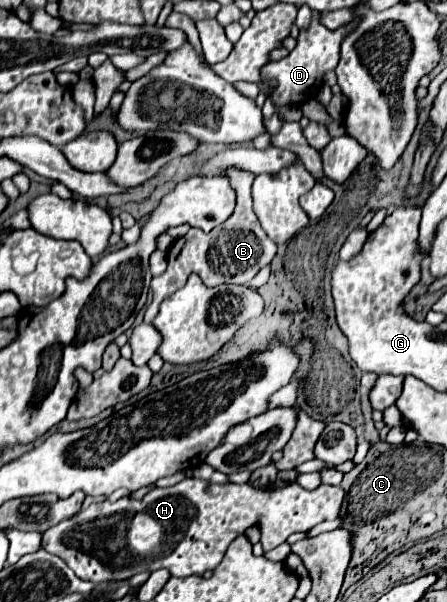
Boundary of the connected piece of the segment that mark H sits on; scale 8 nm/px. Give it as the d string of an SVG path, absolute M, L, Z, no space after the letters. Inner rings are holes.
M190 477L174 487L150 489L142 499L122 497L114 503L112 501L92 503L88 509L58 523L56 527L50 527L42 535L40 549L58 555L60 559L66 561L66 565L76 573L78 579L92 581L92 583L128 581L130 577L142 573L142 569L156 571L162 567L168 569L170 575L174 577L204 575L206 571L212 571L222 561L228 545L238 535L242 535L248 527L260 529L260 543L264 551L270 551L280 543L284 543L292 533L306 533L322 521L336 519L344 495L346 493L340 487L332 487L332 485L320 485L314 491L306 491L298 483L288 483L284 487L276 487L274 483L262 487L252 487L250 483L214 485L204 479Z

